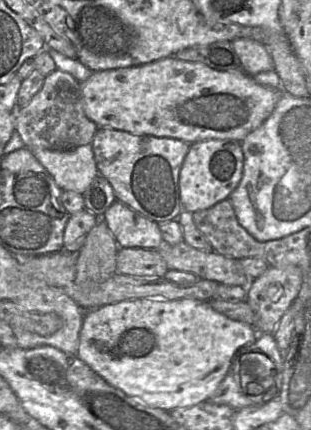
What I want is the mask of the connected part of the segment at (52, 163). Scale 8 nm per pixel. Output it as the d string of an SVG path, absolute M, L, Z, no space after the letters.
M91 144L69 150L28 148L62 191L83 194L98 175Z

